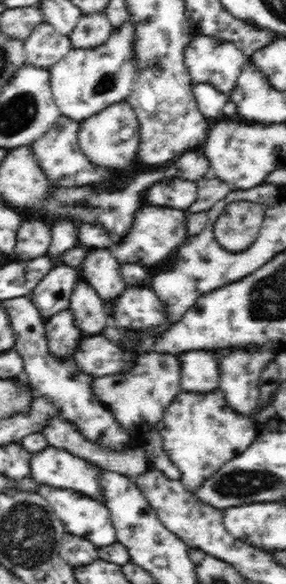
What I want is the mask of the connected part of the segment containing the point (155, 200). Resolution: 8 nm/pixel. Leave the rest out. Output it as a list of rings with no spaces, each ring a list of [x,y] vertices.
[[[180,178],[165,179],[153,184],[147,190],[145,200],[151,206],[169,206],[187,211],[189,206],[197,200],[199,192],[197,182]]]

